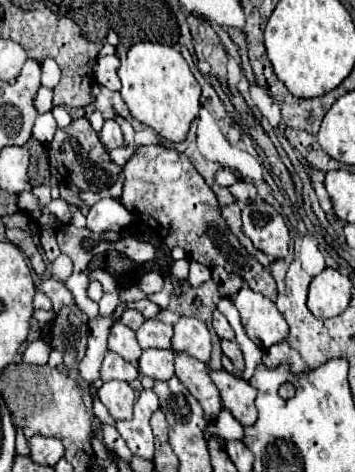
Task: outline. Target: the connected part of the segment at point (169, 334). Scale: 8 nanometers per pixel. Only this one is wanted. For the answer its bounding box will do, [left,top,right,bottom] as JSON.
[135,319,173,349]

